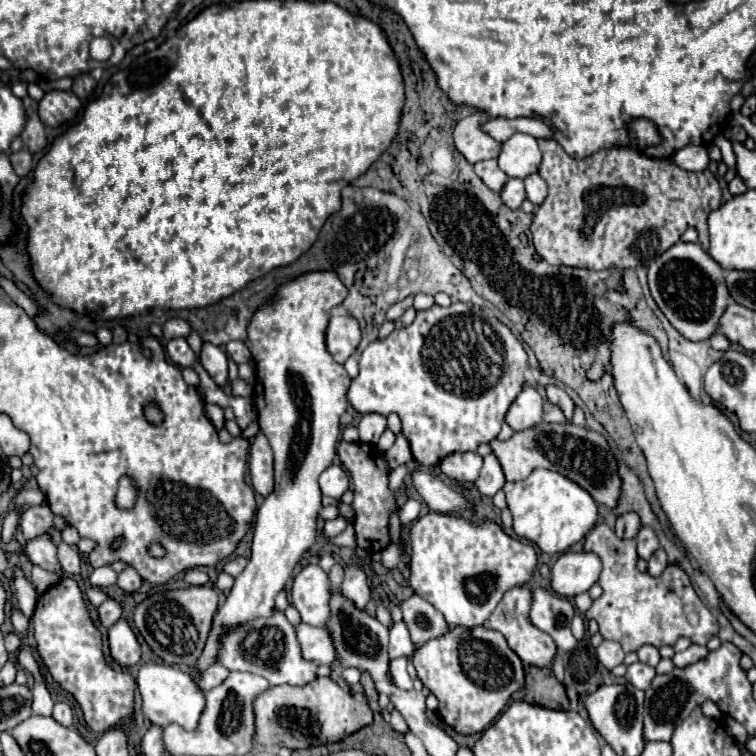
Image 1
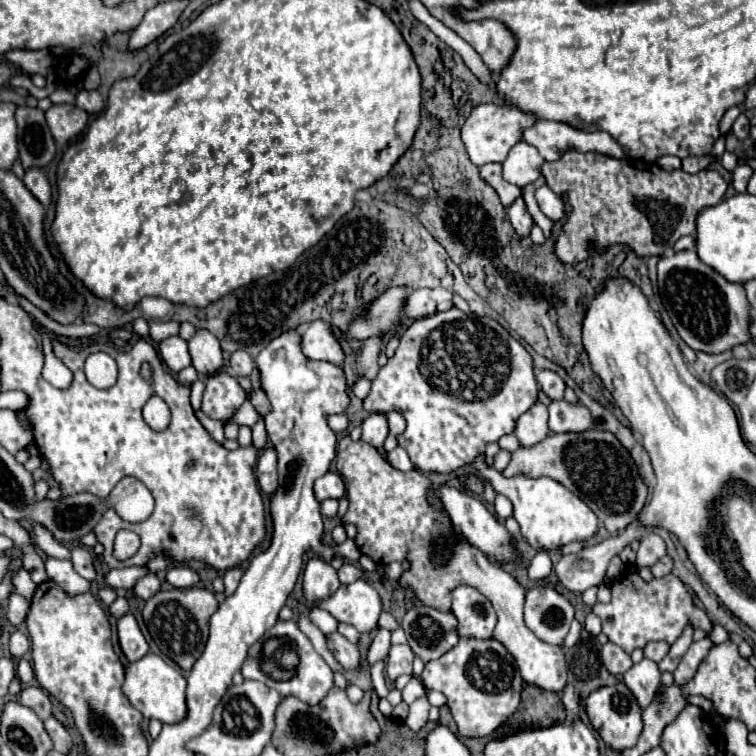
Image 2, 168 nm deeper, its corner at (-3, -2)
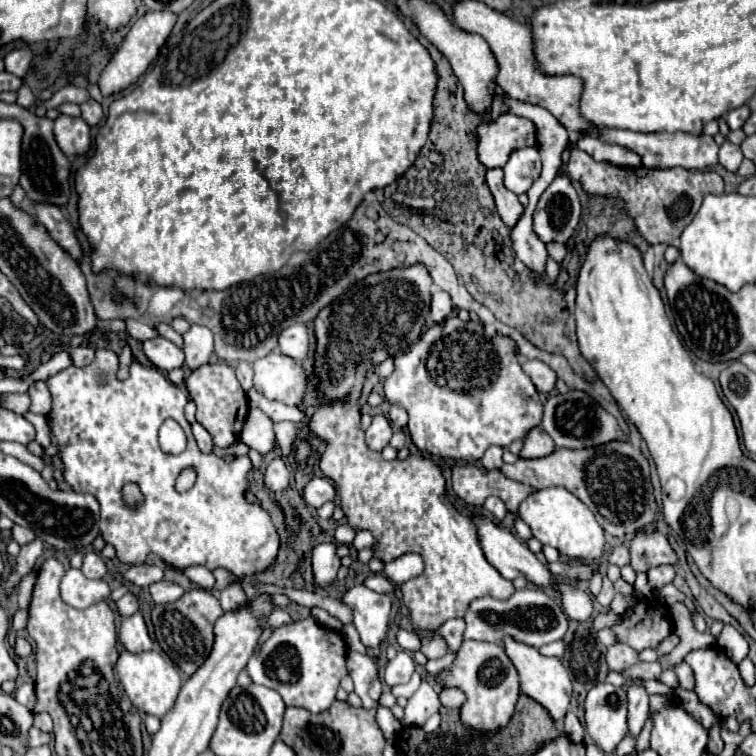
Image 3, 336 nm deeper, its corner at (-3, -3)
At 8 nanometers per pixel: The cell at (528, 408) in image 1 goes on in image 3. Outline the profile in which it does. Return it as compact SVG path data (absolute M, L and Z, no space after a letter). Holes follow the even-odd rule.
M532 427L524 435L524 447L522 447L522 457L526 459L536 459L536 455L548 455L548 451L554 451L554 441L542 427Z

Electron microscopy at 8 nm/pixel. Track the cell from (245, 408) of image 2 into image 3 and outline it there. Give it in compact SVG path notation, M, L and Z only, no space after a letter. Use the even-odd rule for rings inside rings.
M250 409L246 415L246 423L242 429L242 443L256 449L260 455L266 455L274 449L274 431L272 431L272 419L260 411Z

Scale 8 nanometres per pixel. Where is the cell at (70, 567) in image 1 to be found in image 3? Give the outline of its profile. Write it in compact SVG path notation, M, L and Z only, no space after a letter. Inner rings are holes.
M88 551L88 553L84 553L84 563L82 563L80 571L88 579L102 579L106 575L106 565L100 555L96 555L94 551Z

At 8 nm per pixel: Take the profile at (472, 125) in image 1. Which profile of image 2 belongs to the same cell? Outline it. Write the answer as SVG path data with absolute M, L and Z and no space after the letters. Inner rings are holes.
M480 104L472 110L466 124L462 126L462 142L466 144L468 156L476 166L490 162L504 162L508 150L522 140L522 132L536 122L536 116L518 110L512 104Z

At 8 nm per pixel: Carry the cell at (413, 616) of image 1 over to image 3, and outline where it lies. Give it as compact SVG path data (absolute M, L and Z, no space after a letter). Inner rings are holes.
M448 619L446 623L442 623L442 625L436 629L436 633L432 633L432 631L426 631L426 633L424 633L426 639L432 639L432 637L436 637L436 635L446 641L450 653L458 651L460 645L462 645L462 635L464 635L464 619Z

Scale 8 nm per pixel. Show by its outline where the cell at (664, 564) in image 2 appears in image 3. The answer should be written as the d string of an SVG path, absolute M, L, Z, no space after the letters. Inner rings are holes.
M660 565L660 567L654 567L648 571L648 581L654 589L654 595L658 599L658 589L666 583L672 583L674 579L674 565Z

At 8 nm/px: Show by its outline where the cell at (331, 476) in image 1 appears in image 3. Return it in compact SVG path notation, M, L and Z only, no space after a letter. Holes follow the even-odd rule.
M312 477L310 483L304 487L304 501L314 507L314 509L320 509L326 501L334 501L336 497L336 489L332 485L330 479L326 477Z

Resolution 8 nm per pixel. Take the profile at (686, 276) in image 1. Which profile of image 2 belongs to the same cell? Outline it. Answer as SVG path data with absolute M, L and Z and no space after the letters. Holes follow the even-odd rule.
M694 250L662 256L658 262L658 290L680 338L698 352L720 354L750 342L750 306L742 284L732 284L706 266Z

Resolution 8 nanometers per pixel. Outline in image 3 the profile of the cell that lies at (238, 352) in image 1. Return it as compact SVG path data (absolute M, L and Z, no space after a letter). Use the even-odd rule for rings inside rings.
M240 361L238 365L236 365L236 377L238 377L238 381L240 381L240 385L244 387L244 391L248 391L250 387L252 387L252 367L250 367L250 363L246 363L246 361Z

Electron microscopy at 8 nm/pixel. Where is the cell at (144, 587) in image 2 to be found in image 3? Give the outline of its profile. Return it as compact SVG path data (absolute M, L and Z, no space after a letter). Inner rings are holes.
M158 581L150 585L150 597L154 603L170 603L170 601L180 599L180 595L184 595L184 589L176 583Z

